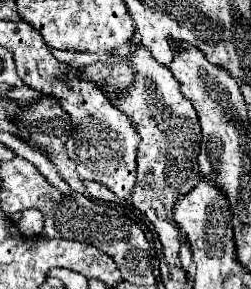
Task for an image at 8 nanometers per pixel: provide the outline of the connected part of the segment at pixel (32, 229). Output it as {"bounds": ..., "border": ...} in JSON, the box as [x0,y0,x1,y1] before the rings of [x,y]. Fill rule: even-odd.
{"bounds":[16,209,44,235],"border":[[[26,209],[16,227],[22,235],[40,235],[44,229],[44,217],[38,209]]]}

